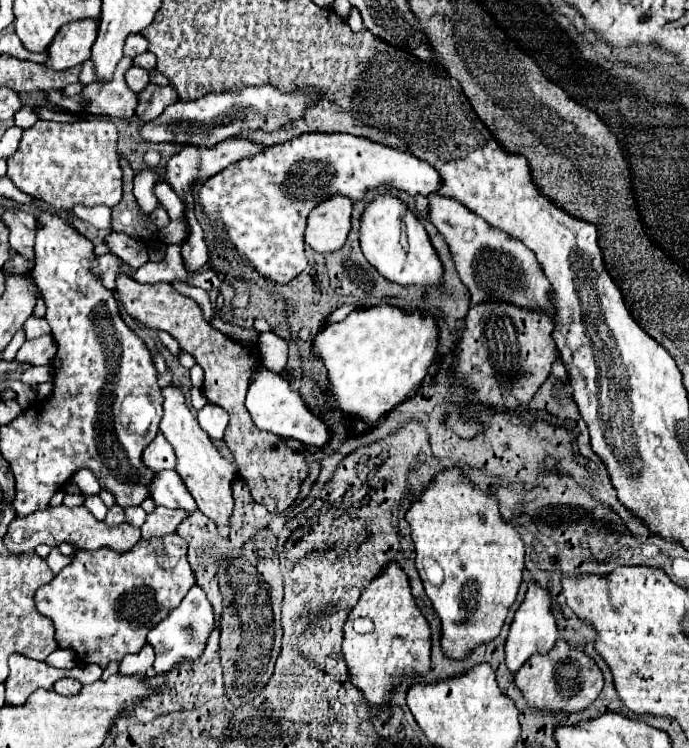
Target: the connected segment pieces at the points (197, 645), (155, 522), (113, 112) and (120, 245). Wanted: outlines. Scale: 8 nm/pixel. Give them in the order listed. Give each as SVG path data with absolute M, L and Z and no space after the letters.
M193 587L185 599L181 601L181 605L177 609L173 609L169 613L167 619L163 619L159 625L155 625L155 629L151 629L151 633L147 635L147 643L153 645L157 657L155 657L155 673L165 673L169 669L173 669L181 659L195 659L203 653L209 631L213 629L213 609L205 597L205 593L201 591L201 587Z
M155 507L153 513L147 515L141 531L143 539L151 537L163 537L177 529L177 525L187 517L187 511L183 509L167 509L167 507Z
M123 57L119 61L117 75L111 79L107 89L99 89L99 85L91 83L81 89L81 107L87 115L109 115L109 117L135 117L137 95L129 89L125 81L125 73L131 69L133 59Z
M109 233L103 243L109 247L109 251L117 257L121 257L123 261L127 261L133 269L141 267L143 263L149 261L147 257L147 249L141 241L137 239L131 239L129 235L125 233Z

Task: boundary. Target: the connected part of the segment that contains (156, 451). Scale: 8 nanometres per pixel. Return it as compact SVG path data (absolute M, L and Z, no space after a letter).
M157 434L155 439L145 447L143 463L153 471L175 469L175 452L163 434Z

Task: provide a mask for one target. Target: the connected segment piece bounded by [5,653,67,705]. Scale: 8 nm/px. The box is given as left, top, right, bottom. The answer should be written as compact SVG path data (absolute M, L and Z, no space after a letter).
M11 653L9 657L9 677L5 681L7 703L23 705L27 697L37 689L53 689L55 681L67 677L65 671L47 665L45 661L35 661L21 653Z

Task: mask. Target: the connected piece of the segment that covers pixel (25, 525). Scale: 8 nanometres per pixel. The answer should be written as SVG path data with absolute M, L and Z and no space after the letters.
M59 505L59 507L35 511L27 517L15 517L9 525L9 531L3 539L3 545L11 555L21 555L21 553L33 551L37 545L43 545L43 543L49 547L55 547L61 541L67 541L67 543L77 545L81 549L99 549L99 547L107 545L115 551L127 551L139 539L141 539L141 531L129 523L123 523L123 525L111 529L111 527L105 527L103 521L97 521L85 507L67 509L65 505Z

